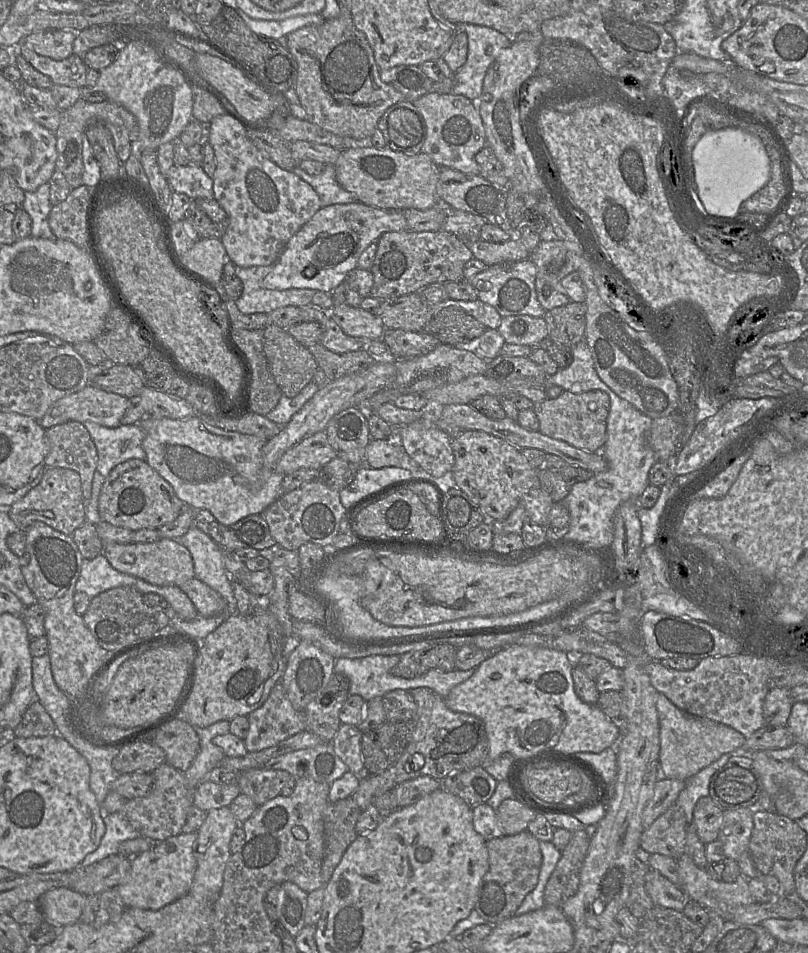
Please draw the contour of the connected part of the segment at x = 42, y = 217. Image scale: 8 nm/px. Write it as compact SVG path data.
M48 183L40 185L34 192L25 192L22 209L32 220L31 236L36 238L55 238L49 223L48 216L52 209L50 202L50 186Z

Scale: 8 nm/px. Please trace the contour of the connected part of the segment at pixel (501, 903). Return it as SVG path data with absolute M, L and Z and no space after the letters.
M528 830L490 839L486 846L489 853L489 870L482 880L474 909L488 924L497 925L514 916L526 896L536 887L543 856L540 841Z

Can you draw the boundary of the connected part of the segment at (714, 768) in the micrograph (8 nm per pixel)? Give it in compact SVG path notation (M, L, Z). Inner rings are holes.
M731 752L722 755L719 759L686 781L686 786L680 792L676 803L684 811L687 826L693 822L694 807L698 800L702 797L709 796L709 785L712 776L726 765L729 759L736 753L737 752Z

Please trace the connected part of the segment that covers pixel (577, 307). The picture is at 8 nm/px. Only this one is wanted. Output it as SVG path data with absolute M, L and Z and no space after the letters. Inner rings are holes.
M570 302L546 311L543 319L549 329L548 340L551 343L573 347L585 337L586 305Z

